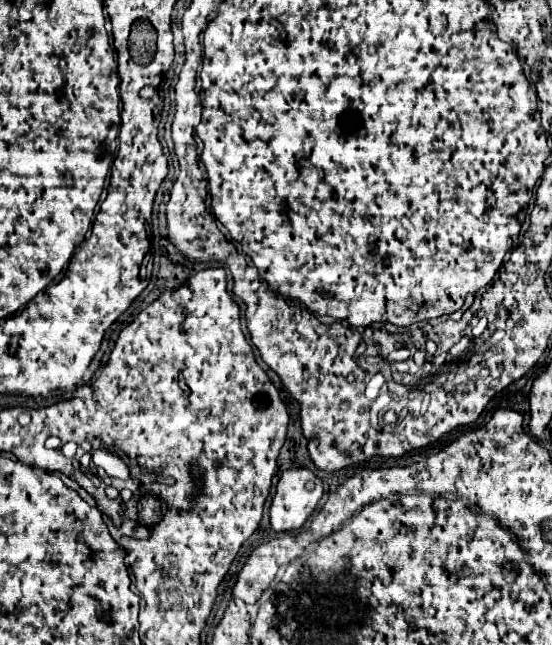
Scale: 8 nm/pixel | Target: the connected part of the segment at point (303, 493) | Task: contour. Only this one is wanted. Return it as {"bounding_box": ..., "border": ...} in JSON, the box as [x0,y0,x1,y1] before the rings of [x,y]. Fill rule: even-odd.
{"bounding_box":[271,469,323,531],"border":[[[309,469],[283,471],[271,505],[271,527],[275,531],[299,529],[315,511],[323,495],[323,481]]]}

